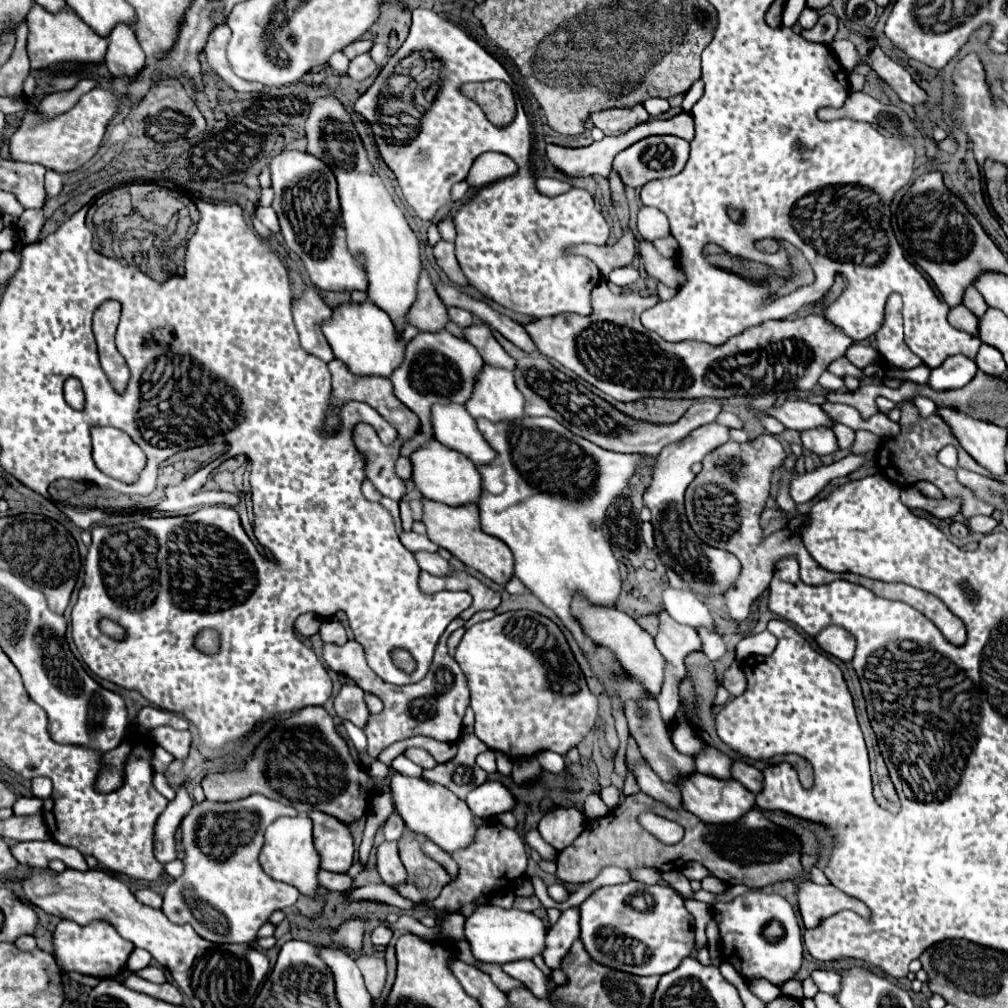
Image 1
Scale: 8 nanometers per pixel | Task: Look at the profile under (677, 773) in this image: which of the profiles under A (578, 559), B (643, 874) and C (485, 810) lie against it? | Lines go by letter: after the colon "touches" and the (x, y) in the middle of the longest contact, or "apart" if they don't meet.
A: touches (641, 706)
B: apart
C: apart

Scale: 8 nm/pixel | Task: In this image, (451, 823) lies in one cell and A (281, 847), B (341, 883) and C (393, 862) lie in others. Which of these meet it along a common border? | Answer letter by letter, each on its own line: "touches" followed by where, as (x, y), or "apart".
A: apart
B: apart
C: apart

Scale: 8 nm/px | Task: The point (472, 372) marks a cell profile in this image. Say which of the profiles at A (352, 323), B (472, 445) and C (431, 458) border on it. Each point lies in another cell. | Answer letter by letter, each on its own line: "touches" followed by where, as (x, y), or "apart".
A: touches (402, 361)
B: touches (431, 413)
C: touches (421, 447)

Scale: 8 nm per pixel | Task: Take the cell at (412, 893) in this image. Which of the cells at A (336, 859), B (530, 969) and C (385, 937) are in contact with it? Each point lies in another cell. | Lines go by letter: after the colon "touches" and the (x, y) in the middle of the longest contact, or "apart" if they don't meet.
A: apart
B: apart
C: apart

